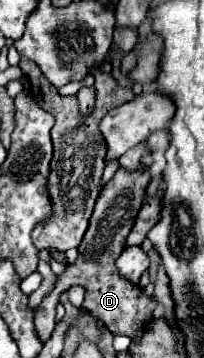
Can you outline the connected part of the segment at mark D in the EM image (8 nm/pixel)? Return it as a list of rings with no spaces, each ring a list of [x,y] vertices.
[[[138,166],[136,170],[118,168],[114,178],[102,188],[94,214],[90,218],[90,226],[84,234],[82,244],[78,246],[78,258],[74,264],[66,268],[56,280],[54,290],[40,302],[36,308],[36,332],[40,334],[40,340],[46,342],[54,330],[54,316],[58,298],[64,290],[68,290],[74,284],[80,284],[86,288],[84,308],[90,312],[92,318],[102,322],[112,334],[126,334],[130,338],[136,338],[144,330],[144,320],[152,316],[156,308],[156,298],[148,296],[138,284],[128,282],[126,278],[120,278],[120,272],[116,270],[116,258],[124,250],[124,242],[132,230],[132,222],[136,220],[136,214],[140,212],[140,206],[146,196],[146,186],[150,184],[150,170],[146,166]]]

